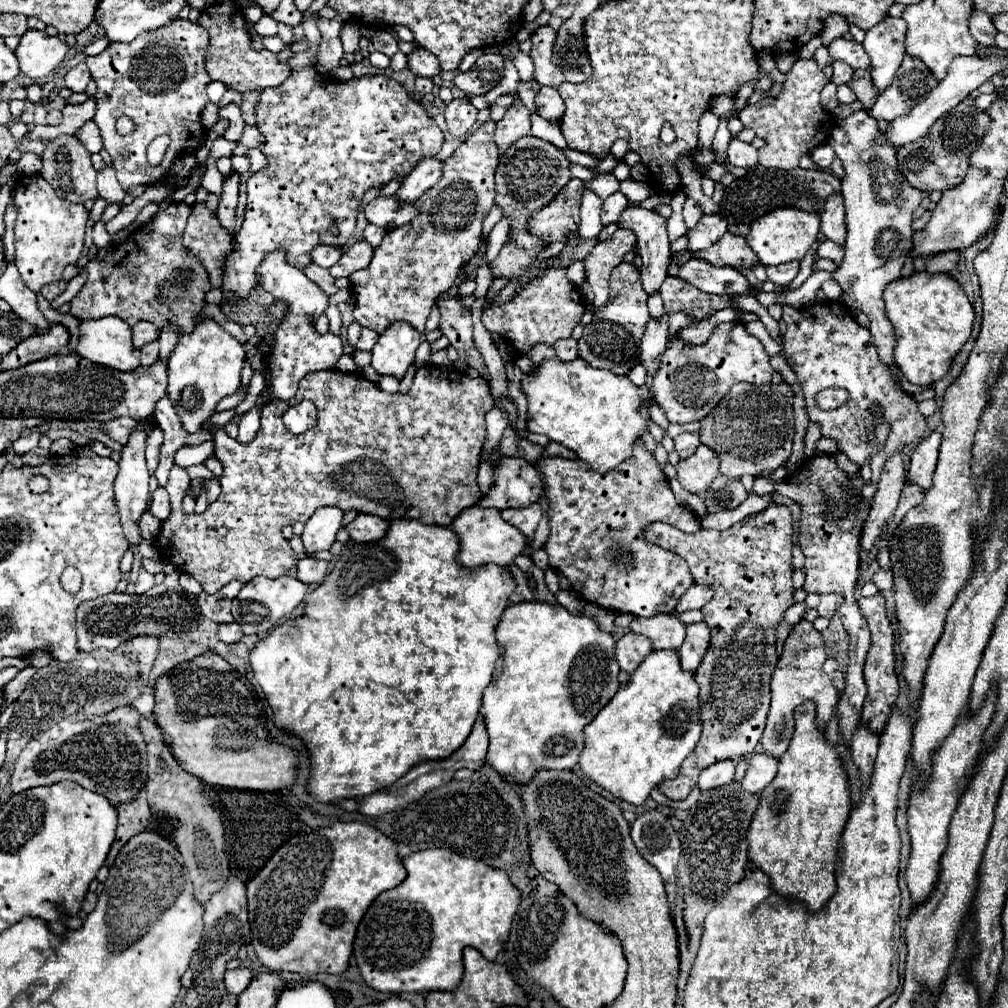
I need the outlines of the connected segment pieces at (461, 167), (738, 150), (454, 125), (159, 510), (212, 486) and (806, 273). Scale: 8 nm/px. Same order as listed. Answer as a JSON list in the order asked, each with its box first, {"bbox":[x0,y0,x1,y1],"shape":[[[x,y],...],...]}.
[{"bbox":[351,120,499,332],"shape":[[[489,120],[481,124],[459,148],[445,160],[443,176],[439,182],[427,190],[419,200],[421,200],[421,212],[417,214],[411,222],[393,228],[385,234],[383,242],[375,248],[373,260],[367,268],[353,272],[351,280],[351,292],[355,298],[355,320],[371,328],[375,332],[383,332],[389,324],[395,320],[407,320],[413,324],[419,332],[425,330],[425,320],[429,316],[429,310],[437,296],[445,292],[447,288],[453,286],[453,280],[461,268],[463,262],[471,260],[475,252],[479,250],[481,244],[481,224],[489,210],[493,208],[493,198],[495,198],[495,168],[499,162],[499,150],[493,140],[495,132],[495,122]]]},{"bbox":[729,140,757,168],"shape":[[[731,140],[729,144],[729,162],[741,168],[753,168],[757,166],[757,148],[753,148],[747,142]]]},{"bbox":[445,98,477,138],"shape":[[[455,98],[445,106],[445,120],[449,134],[461,138],[473,128],[477,120],[477,108],[469,102],[469,98]]]},{"bbox":[151,486,171,520],"shape":[[[157,486],[157,490],[153,492],[153,502],[151,502],[151,512],[159,518],[159,520],[165,520],[171,512],[171,506],[169,506],[169,494],[165,492],[163,486]]]},{"bbox":[195,478,219,512],"shape":[[[211,478],[211,480],[205,480],[203,482],[203,488],[201,488],[201,494],[197,496],[197,506],[195,506],[195,512],[203,512],[207,508],[209,502],[217,500],[219,496],[219,480],[217,478]]]},{"bbox":[788,236,825,290],"shape":[[[819,236],[819,240],[815,242],[815,246],[811,246],[809,252],[804,256],[803,260],[800,262],[800,271],[795,277],[795,279],[789,284],[788,290],[794,290],[800,287],[806,279],[812,274],[812,264],[814,262],[814,254],[817,252],[817,246],[823,242],[825,238]]]}]

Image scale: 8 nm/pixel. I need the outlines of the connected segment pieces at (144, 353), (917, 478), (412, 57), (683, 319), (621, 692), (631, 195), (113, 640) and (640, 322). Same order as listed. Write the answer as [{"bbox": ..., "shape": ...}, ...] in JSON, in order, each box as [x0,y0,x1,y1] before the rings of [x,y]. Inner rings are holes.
[{"bbox":[141,342,159,366],"shape":[[[159,342],[145,344],[145,346],[141,348],[141,364],[143,364],[143,366],[151,366],[157,358],[159,358]]]},{"bbox":[907,430,941,490],"shape":[[[935,430],[927,438],[921,440],[921,444],[911,454],[911,466],[907,474],[909,484],[917,484],[923,490],[929,490],[933,484],[933,474],[937,468],[939,458],[939,446],[941,446],[941,434]]]},{"bbox":[409,48,441,78],"shape":[[[419,48],[417,52],[409,54],[409,70],[413,70],[417,76],[425,76],[425,78],[435,78],[441,74],[441,68],[439,68],[439,60],[431,54],[431,52],[425,52],[423,48]]]},{"bbox":[667,311,691,343],"shape":[[[680,311],[669,315],[669,334],[667,343],[679,330],[685,328],[691,323],[691,315],[687,312]]]},{"bbox":[579,652,699,806],"shape":[[[651,652],[585,728],[585,748],[579,754],[583,774],[615,798],[641,806],[661,780],[679,774],[683,760],[699,742],[697,694],[699,686],[691,672],[681,670],[677,652]]]},{"bbox":[621,180,649,202],"shape":[[[623,180],[621,182],[621,192],[627,196],[629,202],[641,202],[649,196],[649,188],[645,182],[637,182],[637,180]]]},{"bbox":[77,564,201,652],"shape":[[[173,564],[163,566],[165,580],[153,586],[145,594],[107,594],[89,602],[81,602],[77,608],[77,646],[91,652],[95,648],[119,648],[123,642],[135,636],[165,636],[169,632],[189,632],[199,626],[201,610],[197,596],[185,592],[179,586],[179,568]]]},{"bbox":[579,262,649,374],"shape":[[[621,262],[611,272],[611,294],[609,302],[595,310],[593,320],[583,328],[579,340],[579,356],[595,368],[607,368],[613,374],[627,374],[641,356],[641,336],[649,320],[647,294],[641,286],[641,274],[627,262]]]}]

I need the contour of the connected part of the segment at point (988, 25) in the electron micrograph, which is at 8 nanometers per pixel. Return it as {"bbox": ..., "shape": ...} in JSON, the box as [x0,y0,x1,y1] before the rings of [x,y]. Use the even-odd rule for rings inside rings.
{"bbox":[969,12,997,46],"shape":[[[971,12],[971,20],[969,20],[969,28],[971,28],[971,34],[975,36],[975,40],[983,46],[995,46],[995,34],[997,34],[997,28],[993,26],[991,18],[981,14],[981,12]]]}

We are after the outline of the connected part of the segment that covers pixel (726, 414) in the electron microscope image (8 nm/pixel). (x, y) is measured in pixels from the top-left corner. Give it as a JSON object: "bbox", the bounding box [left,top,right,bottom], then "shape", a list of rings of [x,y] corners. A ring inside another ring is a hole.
{"bbox":[701,384,793,478],"shape":[[[735,384],[723,400],[701,420],[701,442],[719,456],[719,474],[741,478],[745,474],[777,470],[787,462],[793,446],[793,400],[769,386]]]}

